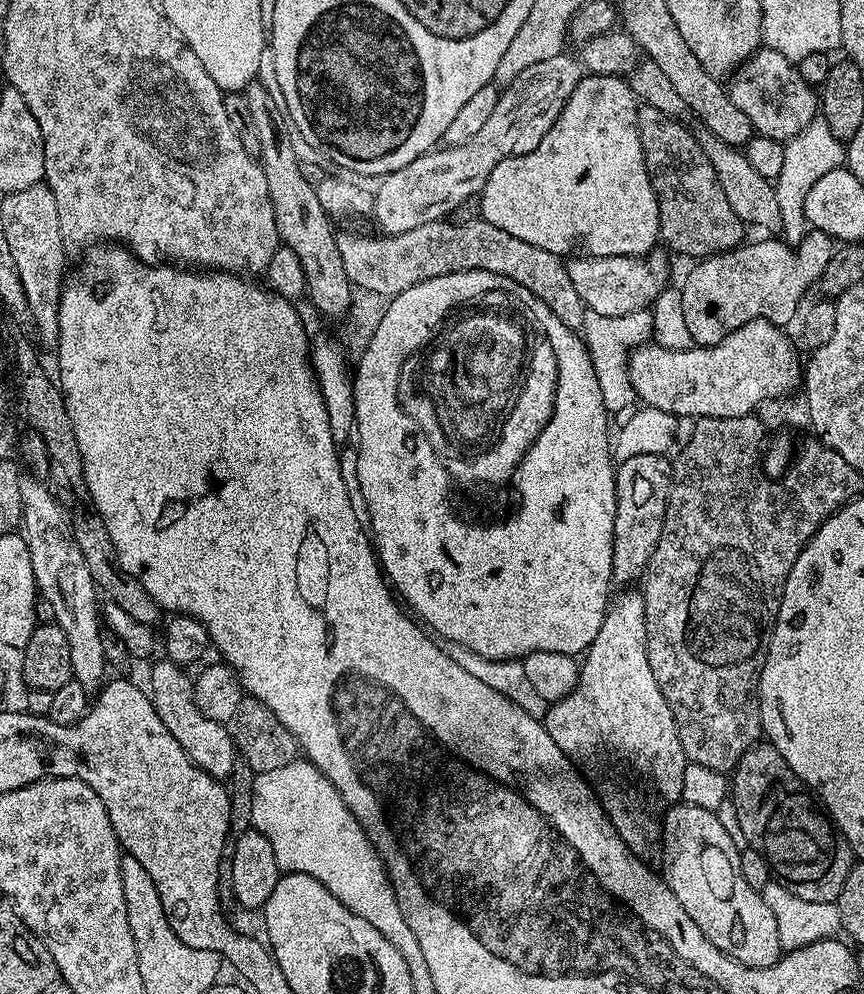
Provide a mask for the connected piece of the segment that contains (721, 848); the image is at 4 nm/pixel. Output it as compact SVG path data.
M675 803L662 816L662 844L663 840L662 875L674 898L682 902L682 910L694 918L694 926L698 926L720 952L740 964L765 968L778 962L782 955L778 922L774 922L774 914L770 914L763 895L742 878L740 850L726 834L717 813L702 810L702 806Z

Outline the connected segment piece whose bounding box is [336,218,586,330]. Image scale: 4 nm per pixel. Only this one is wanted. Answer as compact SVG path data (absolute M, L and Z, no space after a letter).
M445 218L426 222L426 226L417 226L406 234L397 236L359 236L356 232L340 232L336 237L338 254L342 254L342 266L346 269L346 278L360 291L373 292L376 296L391 298L402 294L402 290L410 290L410 286L418 286L418 282L426 282L426 278L442 278L446 274L454 274L462 270L490 270L490 274L502 274L518 286L526 286L530 294L534 294L548 306L566 324L580 330L584 326L586 311L582 298L578 298L578 290L574 290L574 282L570 282L567 265L561 257L550 250L542 250L530 242L522 242L522 238L514 238L514 234L506 234L506 230L498 230L483 218L465 224L454 224Z

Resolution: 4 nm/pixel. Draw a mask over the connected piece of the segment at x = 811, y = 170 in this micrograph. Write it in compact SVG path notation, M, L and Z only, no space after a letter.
M821 116L812 119L805 130L796 135L792 140L784 144L782 168L775 180L775 201L778 203L780 216L780 232L784 242L792 247L801 244L805 238L810 225L805 216L806 197L814 184L823 175L841 167L846 160L846 148L843 141L835 138Z

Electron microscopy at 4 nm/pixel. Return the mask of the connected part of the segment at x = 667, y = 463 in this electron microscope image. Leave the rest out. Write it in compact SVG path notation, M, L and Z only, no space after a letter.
M638 454L634 458L619 461L616 468L616 513L614 514L614 534L612 535L612 583L632 586L643 577L650 558L662 538L662 526L666 518L666 506L672 489L672 460L667 455Z

